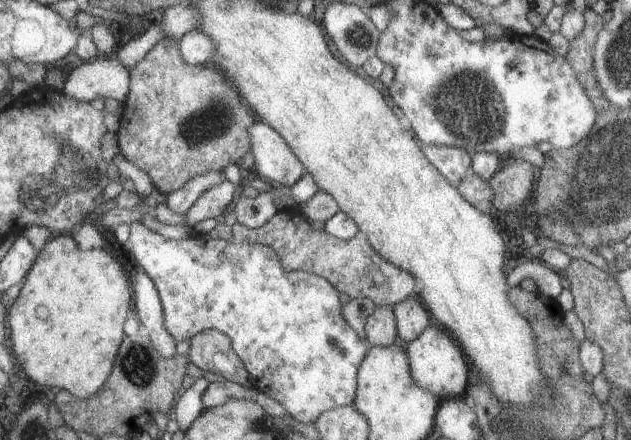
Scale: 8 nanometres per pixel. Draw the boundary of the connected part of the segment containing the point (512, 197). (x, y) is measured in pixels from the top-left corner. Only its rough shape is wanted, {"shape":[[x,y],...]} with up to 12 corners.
{"shape":[[520,159],[489,182],[493,210],[521,210],[534,186],[533,166]]}

